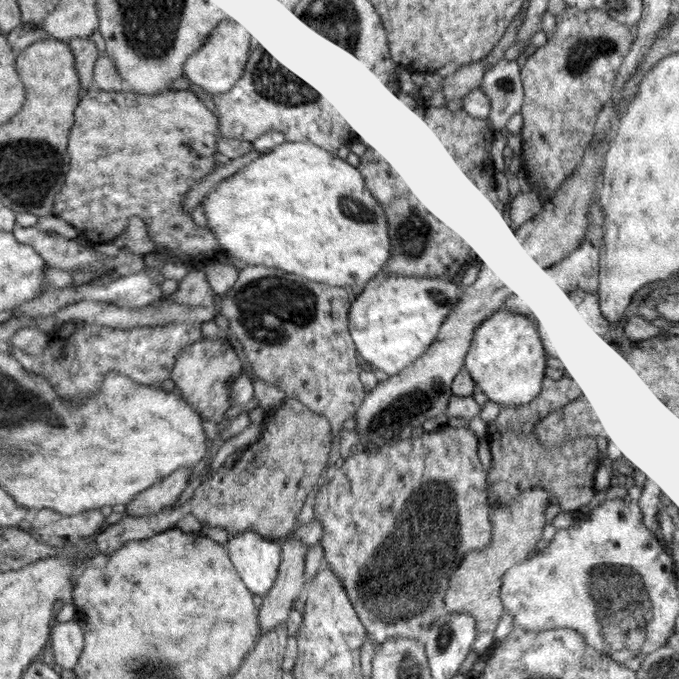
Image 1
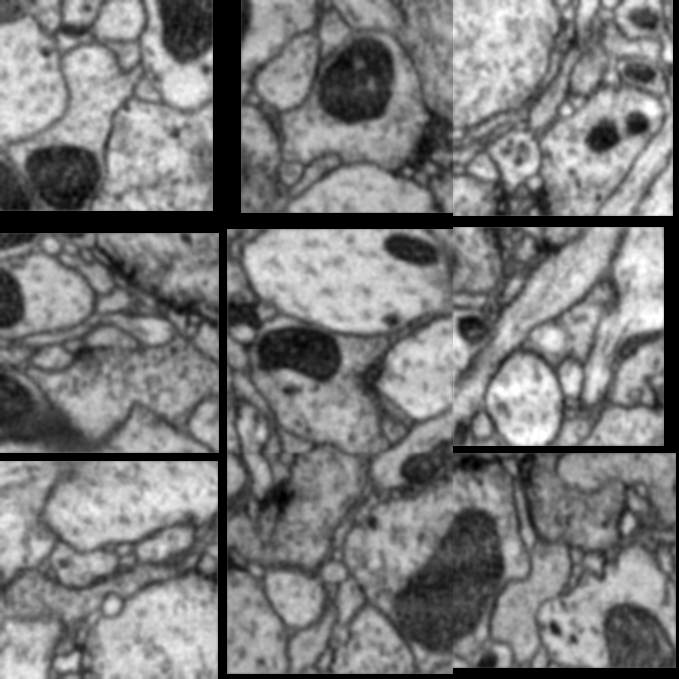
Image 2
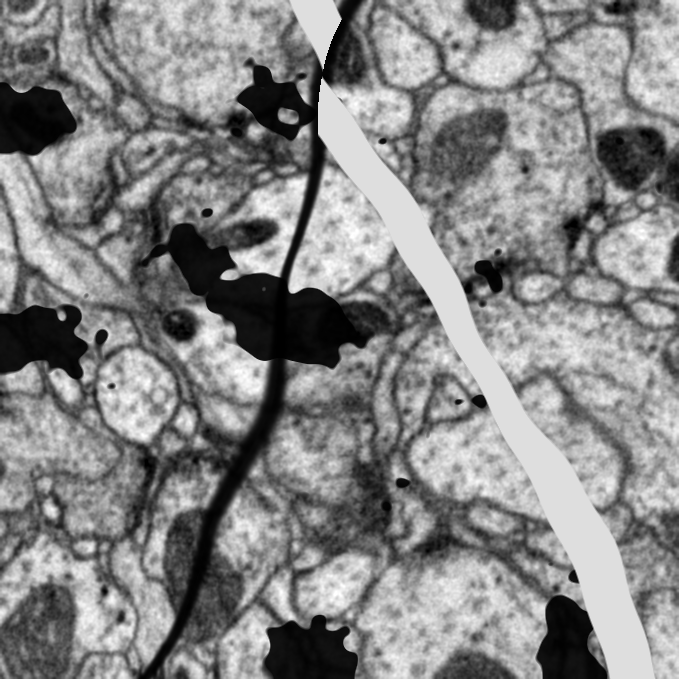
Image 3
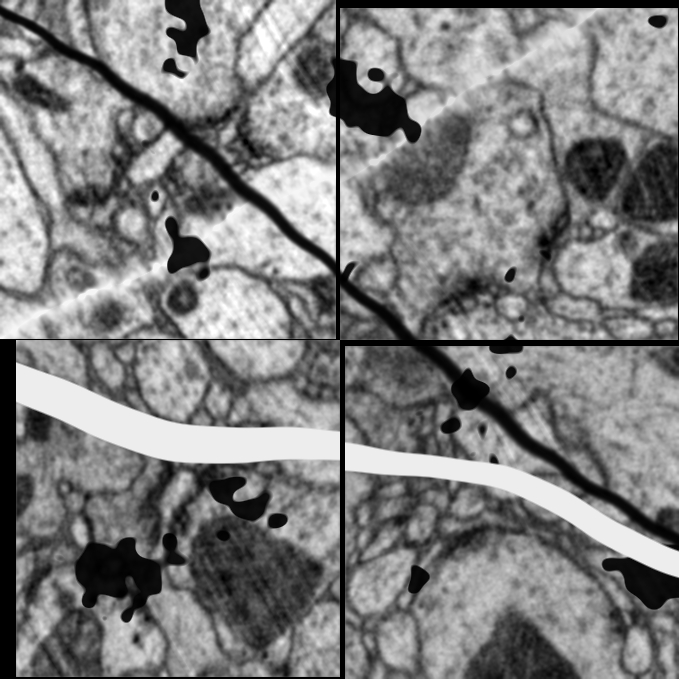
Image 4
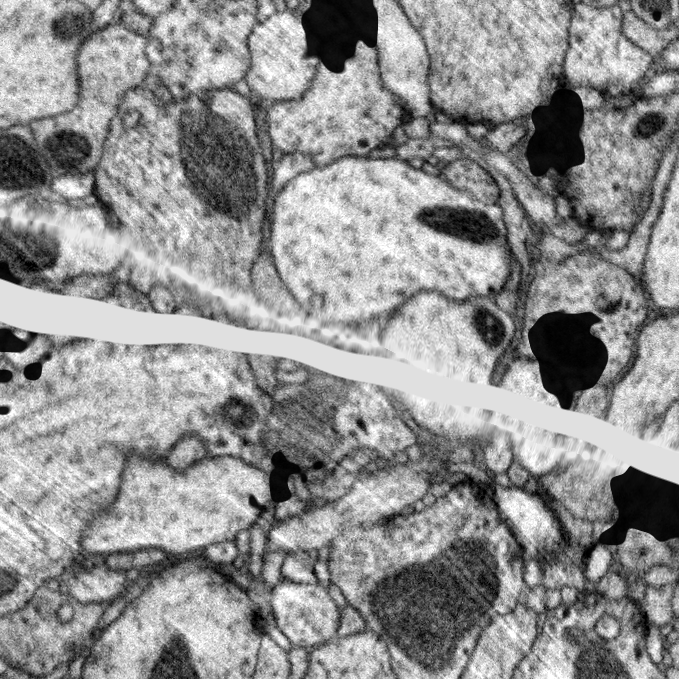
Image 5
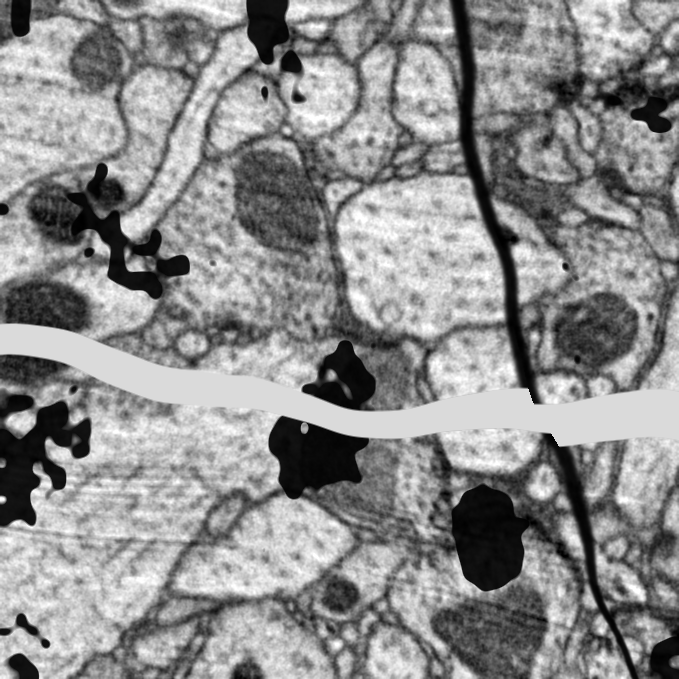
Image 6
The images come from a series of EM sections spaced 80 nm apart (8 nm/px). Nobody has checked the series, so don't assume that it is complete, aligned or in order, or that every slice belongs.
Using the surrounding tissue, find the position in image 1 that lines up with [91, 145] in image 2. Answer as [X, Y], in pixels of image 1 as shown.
[57, 138]

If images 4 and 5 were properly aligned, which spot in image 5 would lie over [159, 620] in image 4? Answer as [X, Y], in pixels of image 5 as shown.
[520, 643]

